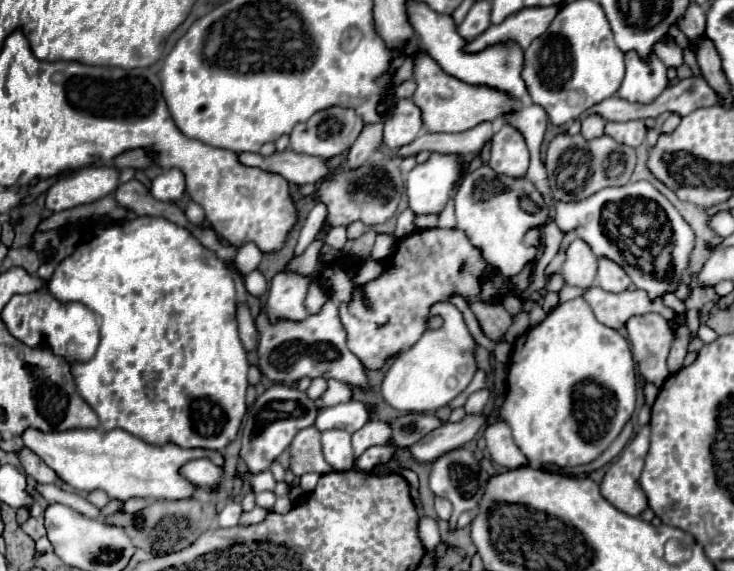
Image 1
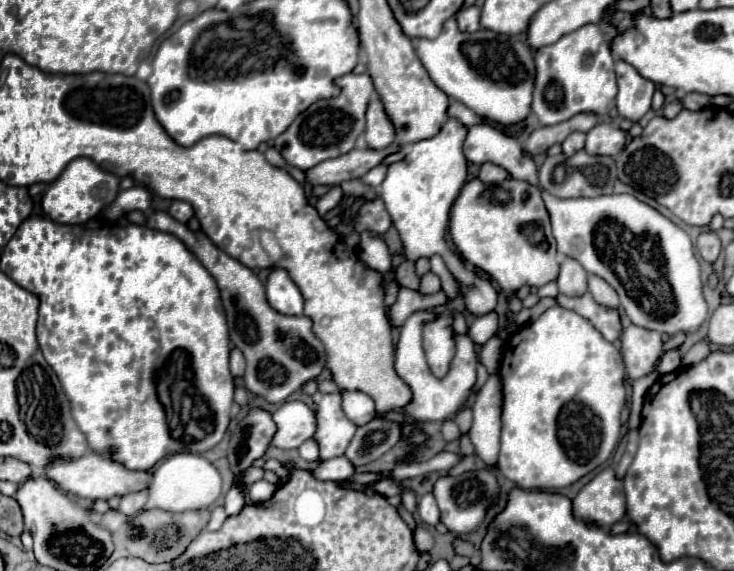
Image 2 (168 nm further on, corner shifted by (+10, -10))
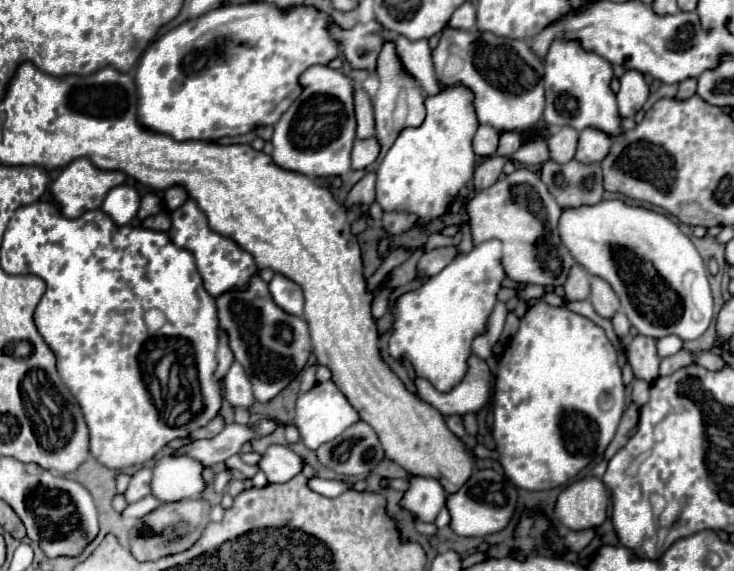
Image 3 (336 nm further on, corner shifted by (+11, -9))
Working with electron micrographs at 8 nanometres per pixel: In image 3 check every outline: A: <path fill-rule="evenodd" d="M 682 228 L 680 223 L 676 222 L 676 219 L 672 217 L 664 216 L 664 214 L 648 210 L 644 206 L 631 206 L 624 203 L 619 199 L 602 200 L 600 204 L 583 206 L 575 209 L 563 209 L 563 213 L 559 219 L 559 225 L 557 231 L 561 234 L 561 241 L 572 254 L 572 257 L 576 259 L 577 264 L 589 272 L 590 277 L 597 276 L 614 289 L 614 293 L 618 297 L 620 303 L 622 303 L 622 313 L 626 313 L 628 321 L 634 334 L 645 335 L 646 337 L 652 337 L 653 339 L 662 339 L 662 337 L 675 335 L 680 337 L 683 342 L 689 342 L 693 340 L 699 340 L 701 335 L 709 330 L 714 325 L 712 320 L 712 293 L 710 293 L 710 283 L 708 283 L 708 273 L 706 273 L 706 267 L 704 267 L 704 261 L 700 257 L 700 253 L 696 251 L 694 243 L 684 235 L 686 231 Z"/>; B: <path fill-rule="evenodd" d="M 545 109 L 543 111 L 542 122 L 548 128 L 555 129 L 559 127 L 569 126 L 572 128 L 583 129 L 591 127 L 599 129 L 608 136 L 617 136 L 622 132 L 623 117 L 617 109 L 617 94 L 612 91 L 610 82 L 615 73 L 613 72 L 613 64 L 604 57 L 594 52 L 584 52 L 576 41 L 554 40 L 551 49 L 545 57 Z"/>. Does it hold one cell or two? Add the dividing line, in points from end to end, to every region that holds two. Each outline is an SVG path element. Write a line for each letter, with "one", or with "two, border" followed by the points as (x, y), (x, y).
A: one
B: one

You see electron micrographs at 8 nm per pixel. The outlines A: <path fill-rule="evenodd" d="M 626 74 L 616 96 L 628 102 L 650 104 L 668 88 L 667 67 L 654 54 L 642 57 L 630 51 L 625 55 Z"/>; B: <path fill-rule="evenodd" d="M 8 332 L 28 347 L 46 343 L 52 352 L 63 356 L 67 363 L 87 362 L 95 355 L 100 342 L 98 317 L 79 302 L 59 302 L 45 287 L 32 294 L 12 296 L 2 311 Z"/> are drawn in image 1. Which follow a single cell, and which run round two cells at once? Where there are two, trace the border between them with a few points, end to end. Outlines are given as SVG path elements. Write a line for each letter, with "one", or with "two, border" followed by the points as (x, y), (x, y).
A: one
B: one

